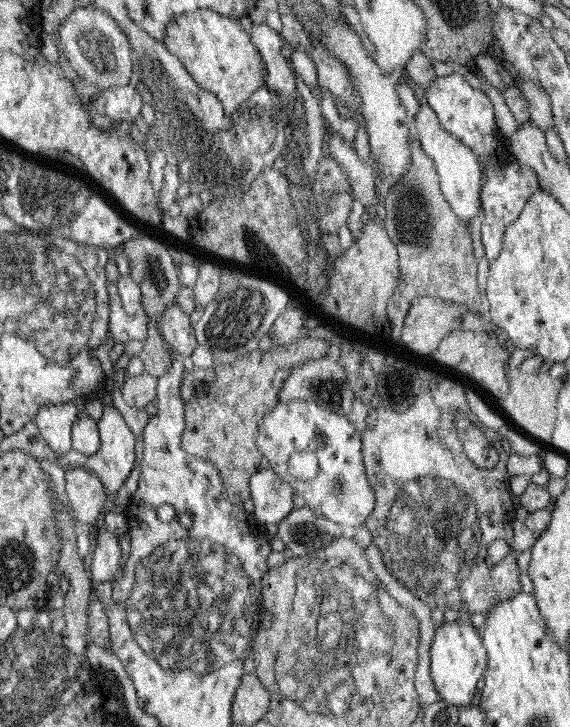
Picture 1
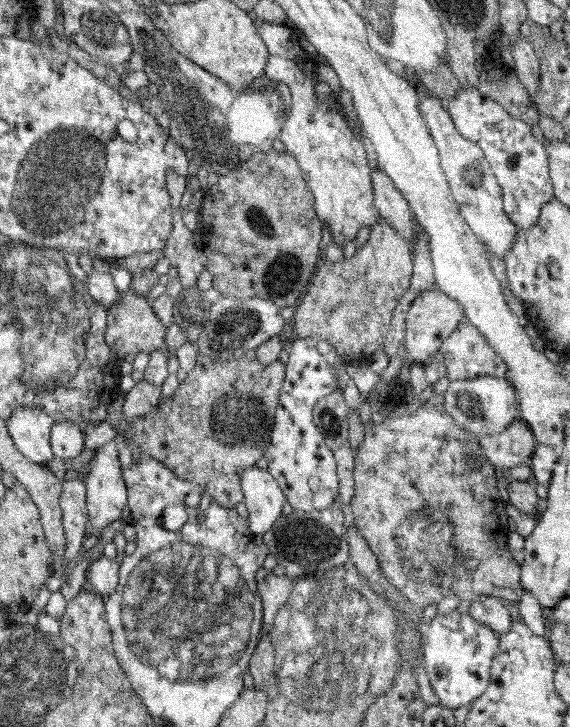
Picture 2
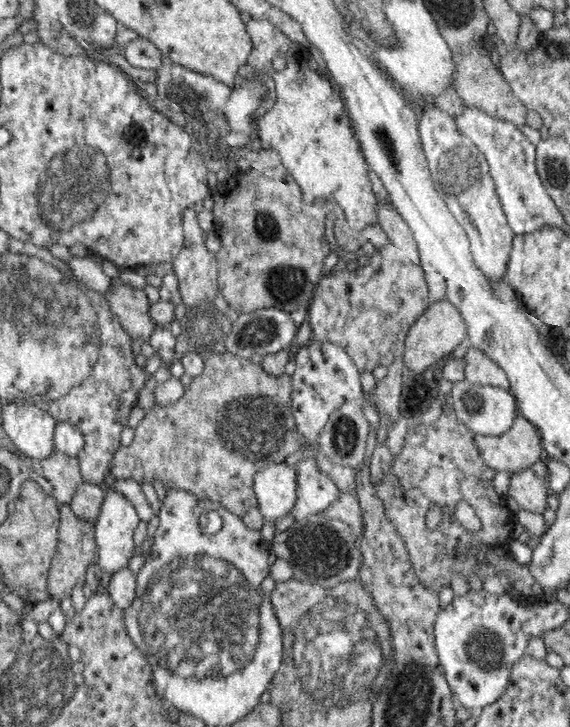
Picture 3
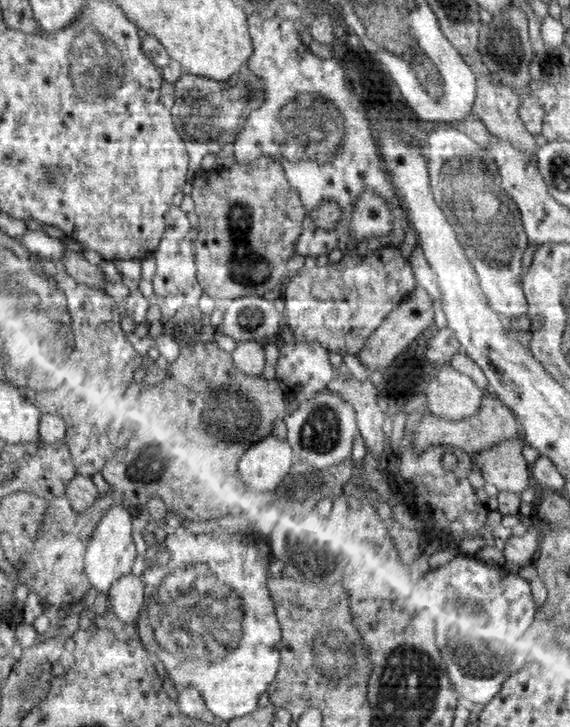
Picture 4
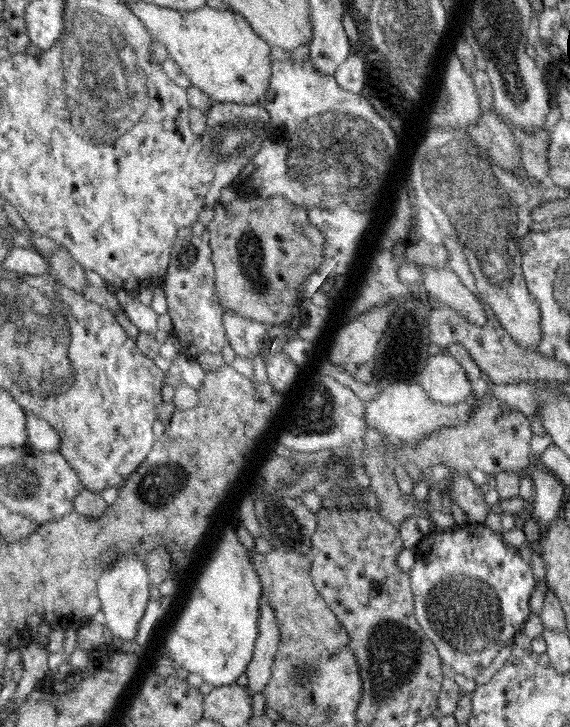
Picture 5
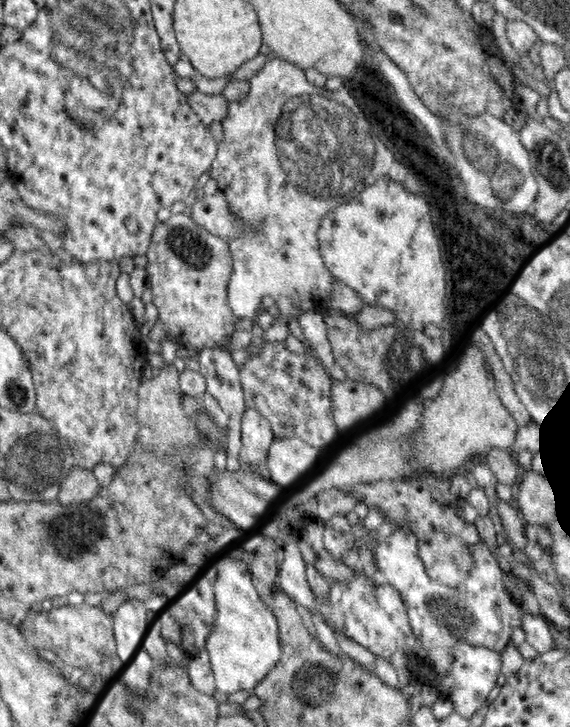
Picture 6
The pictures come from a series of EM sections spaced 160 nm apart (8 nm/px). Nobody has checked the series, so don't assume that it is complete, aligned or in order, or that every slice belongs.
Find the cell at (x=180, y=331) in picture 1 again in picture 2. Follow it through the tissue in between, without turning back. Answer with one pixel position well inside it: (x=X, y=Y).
(x=133, y=327)

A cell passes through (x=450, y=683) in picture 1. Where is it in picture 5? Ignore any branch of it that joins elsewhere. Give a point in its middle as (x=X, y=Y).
(x=472, y=595)

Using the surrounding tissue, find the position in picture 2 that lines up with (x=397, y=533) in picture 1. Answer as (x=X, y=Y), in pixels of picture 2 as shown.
(x=390, y=544)

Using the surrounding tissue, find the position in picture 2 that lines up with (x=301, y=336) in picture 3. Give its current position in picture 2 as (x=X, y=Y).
(x=289, y=329)

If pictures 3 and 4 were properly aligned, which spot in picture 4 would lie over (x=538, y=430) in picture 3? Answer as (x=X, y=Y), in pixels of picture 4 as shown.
(x=518, y=418)

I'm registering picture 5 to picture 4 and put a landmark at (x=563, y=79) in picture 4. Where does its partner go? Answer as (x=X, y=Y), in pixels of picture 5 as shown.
(x=559, y=62)

